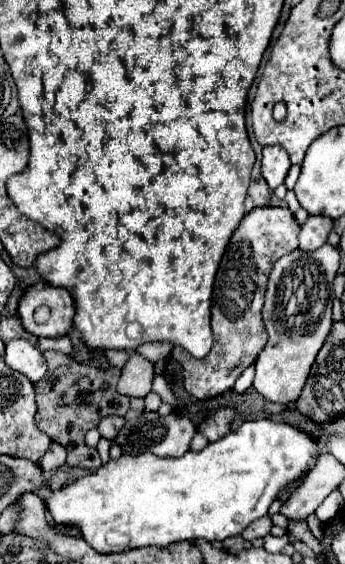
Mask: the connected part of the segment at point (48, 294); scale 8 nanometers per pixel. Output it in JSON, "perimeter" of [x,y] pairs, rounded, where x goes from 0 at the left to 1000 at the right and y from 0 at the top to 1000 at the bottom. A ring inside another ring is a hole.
{"perimeter":[[[113,496],[67,518],[67,525],[55,528],[49,553],[61,564],[61,578],[78,589],[125,599],[159,599],[194,592],[194,585],[212,578],[217,535],[188,511],[159,511]],[[113,543],[136,543],[148,550],[148,560],[130,574],[107,574],[96,564]]]}

